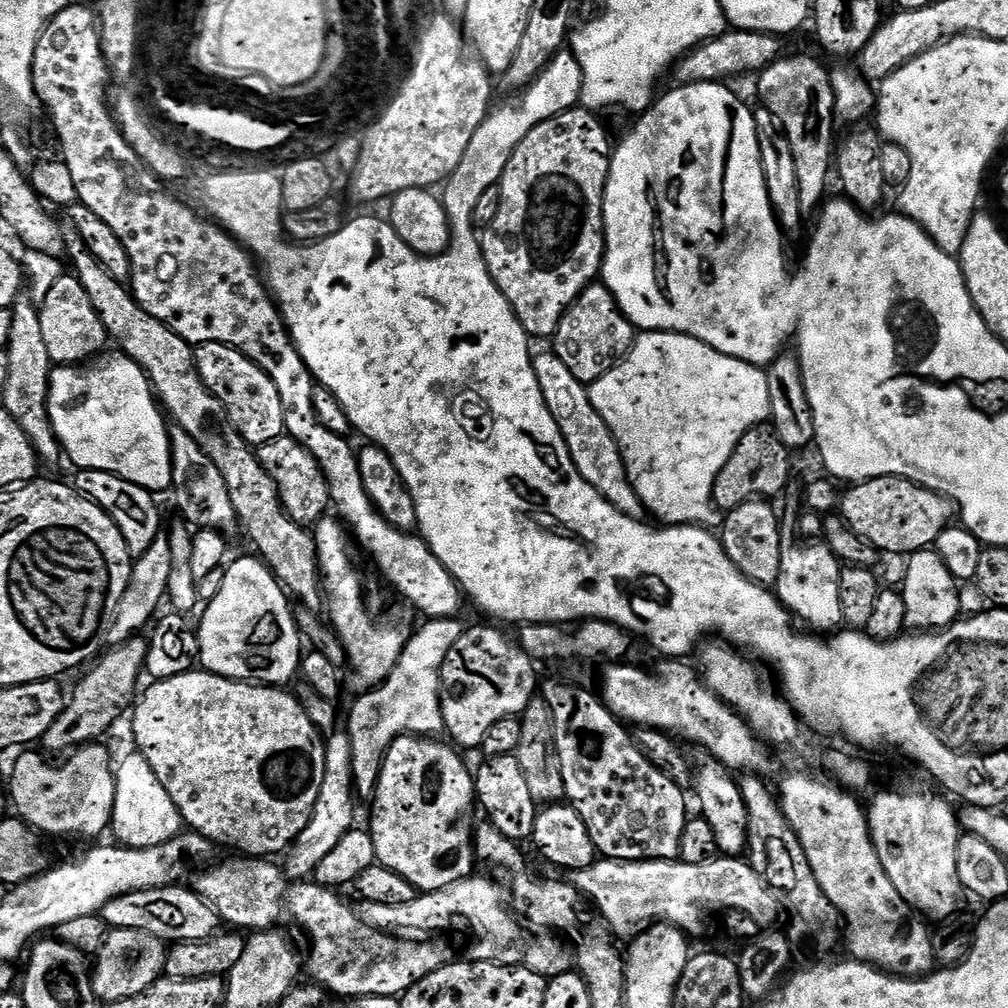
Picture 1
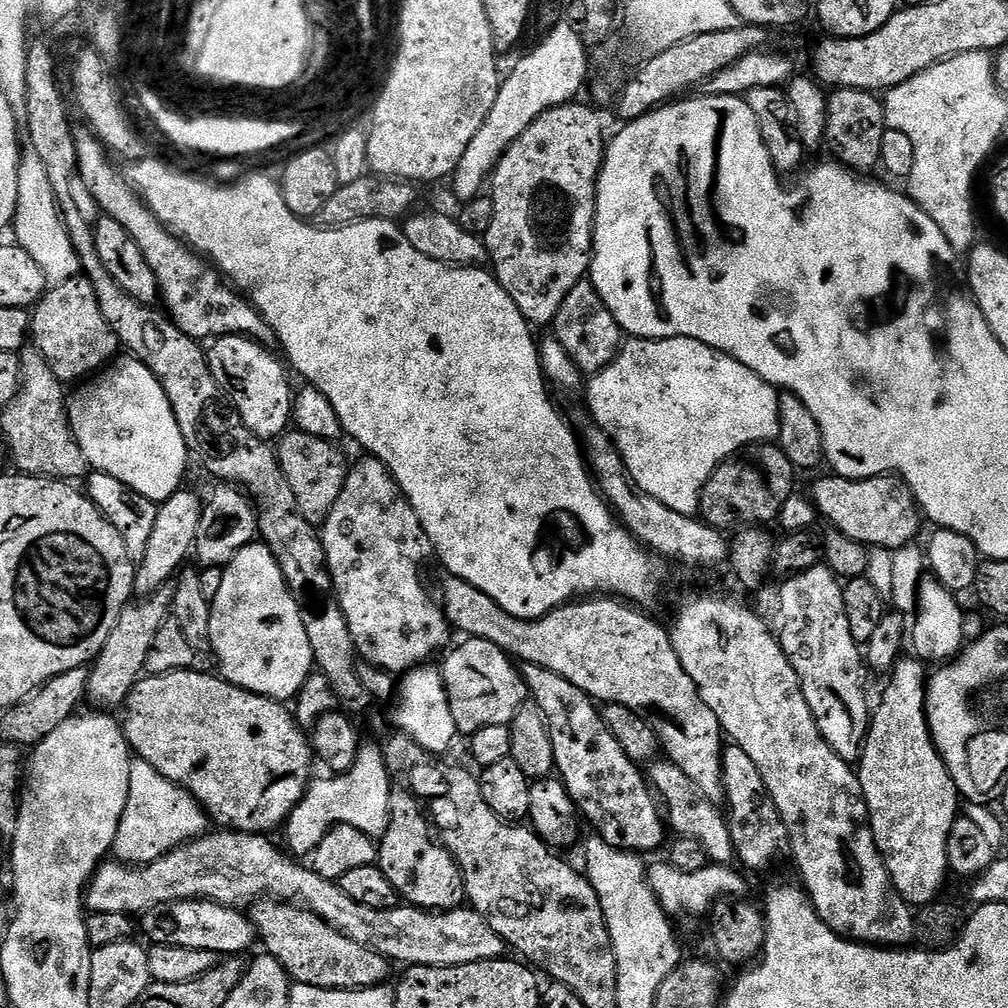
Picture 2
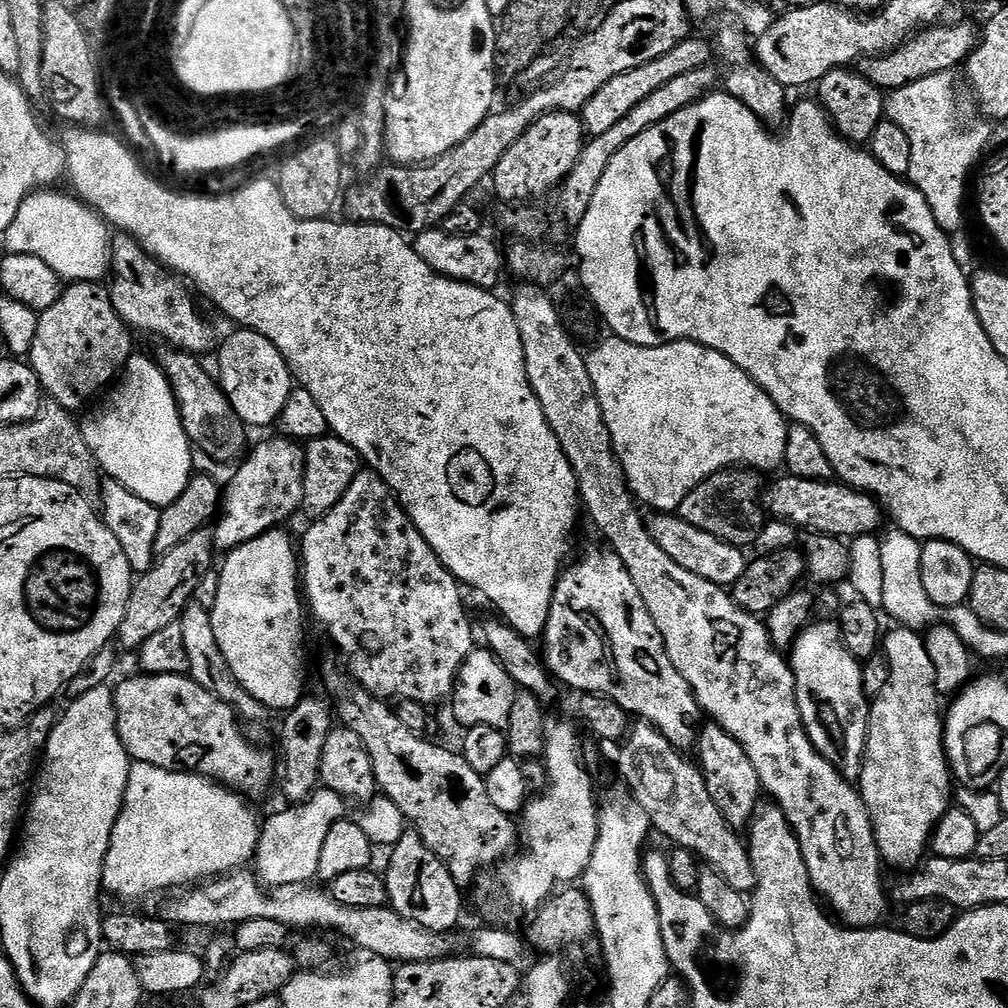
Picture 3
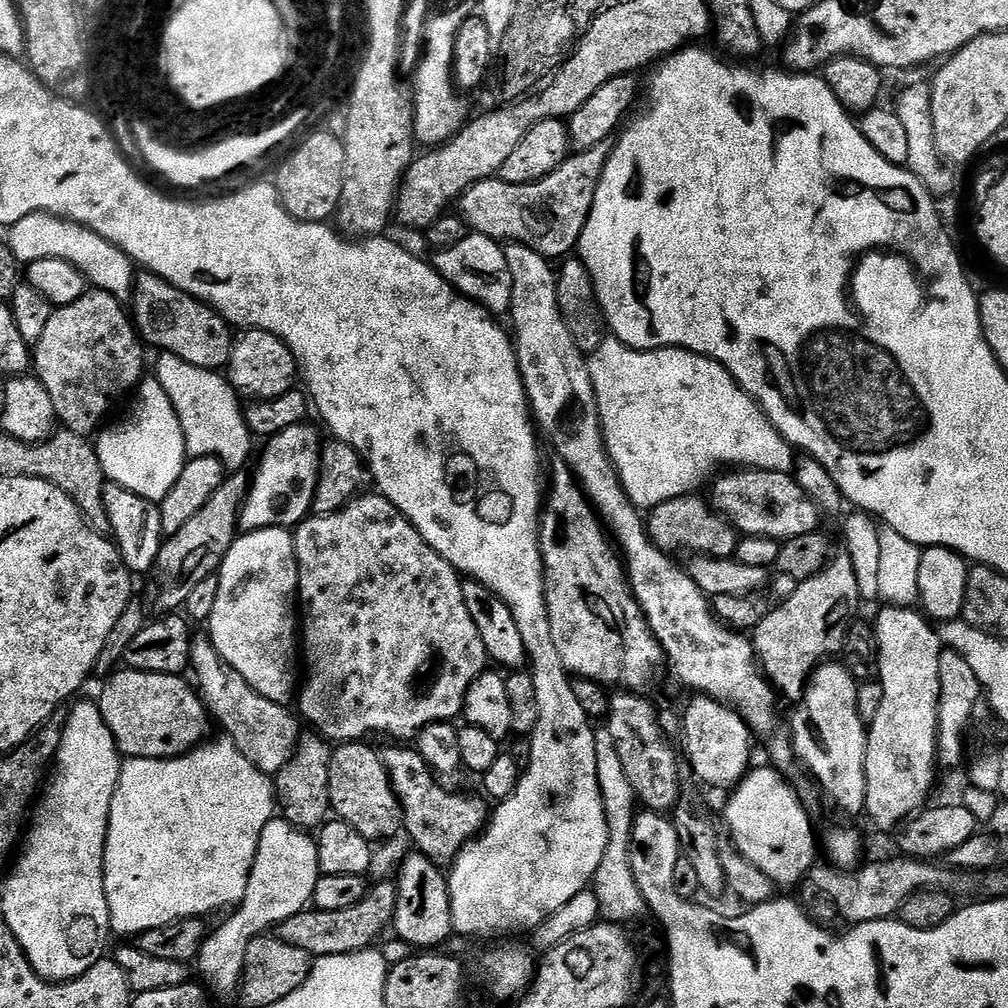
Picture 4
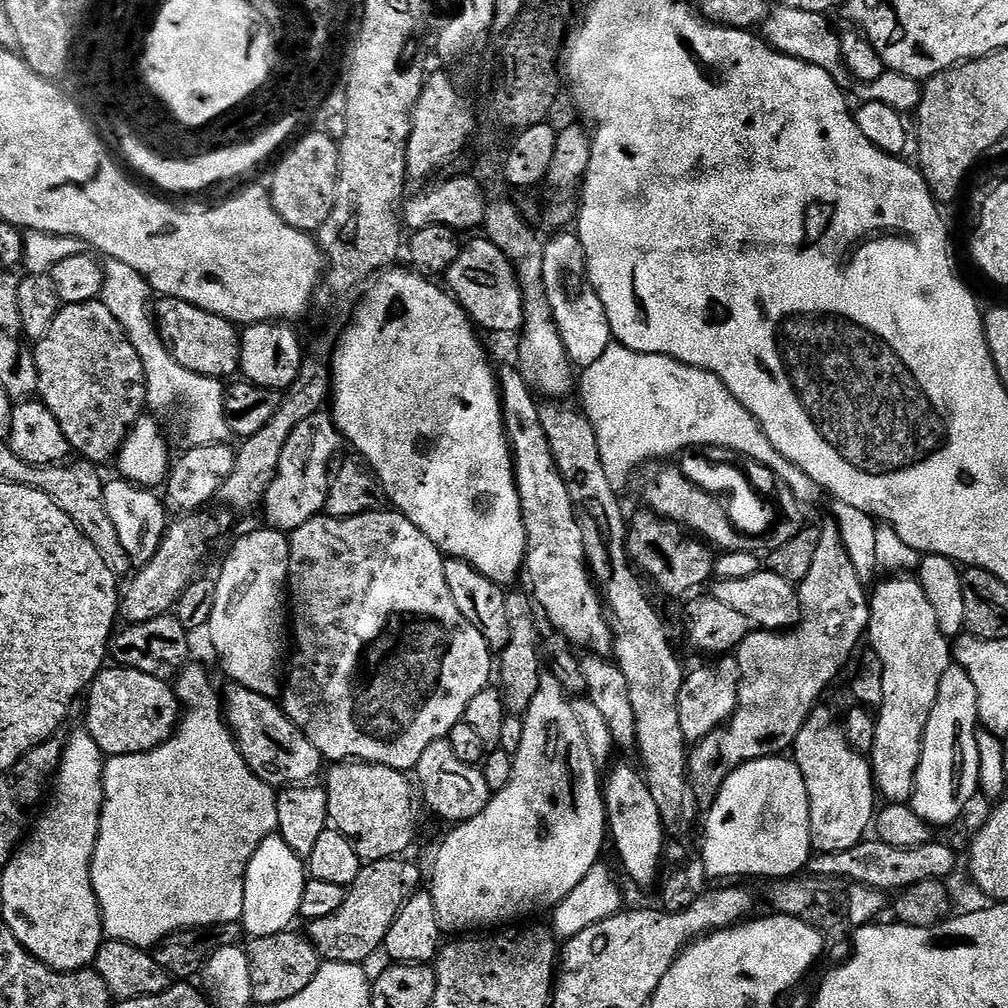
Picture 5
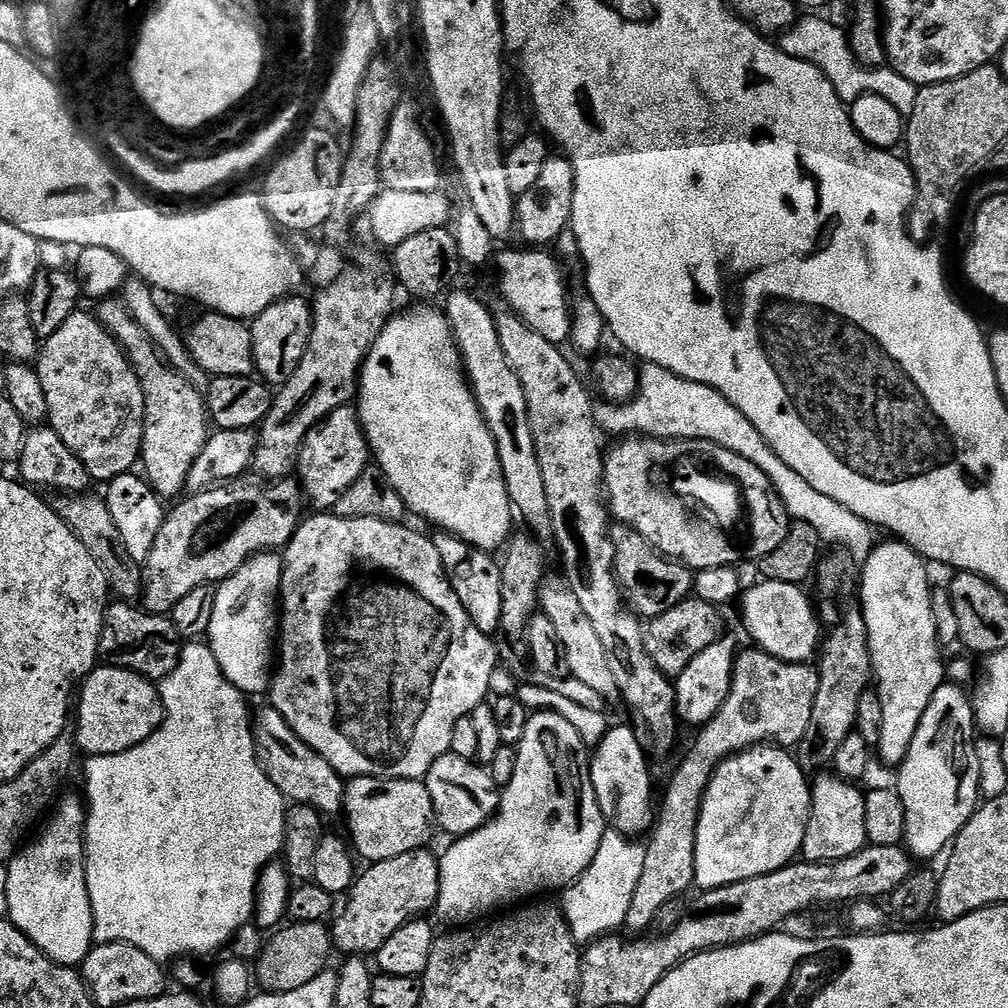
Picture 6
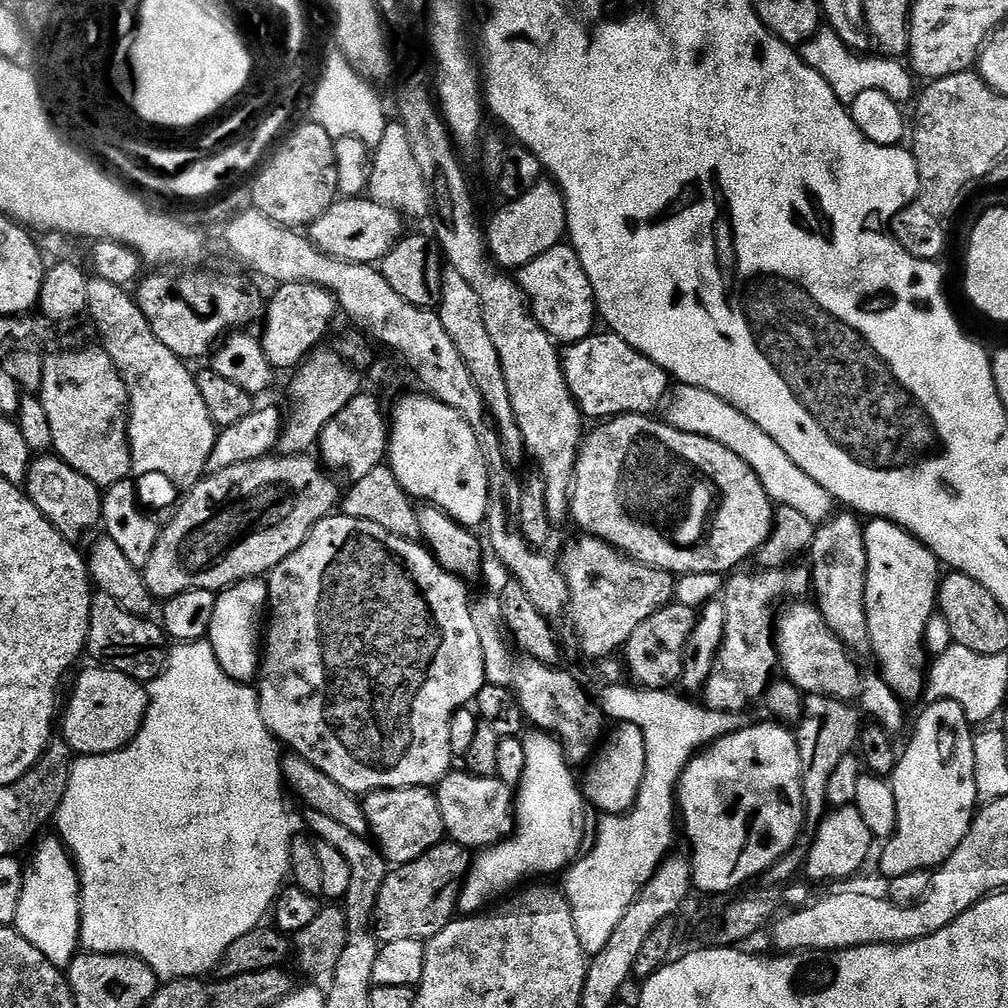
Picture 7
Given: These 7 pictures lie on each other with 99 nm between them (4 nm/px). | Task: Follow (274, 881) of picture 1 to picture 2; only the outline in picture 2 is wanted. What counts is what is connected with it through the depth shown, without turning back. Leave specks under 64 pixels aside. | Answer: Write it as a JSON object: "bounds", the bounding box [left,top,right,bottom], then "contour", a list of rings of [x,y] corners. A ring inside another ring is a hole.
{"bounds":[251,898,390,990],"contour":[[[261,898],[251,905],[252,925],[256,928],[263,951],[274,957],[295,983],[319,988],[359,990],[374,988],[385,983],[390,962],[384,956],[371,952],[366,946],[343,936],[322,917],[303,906]]]}

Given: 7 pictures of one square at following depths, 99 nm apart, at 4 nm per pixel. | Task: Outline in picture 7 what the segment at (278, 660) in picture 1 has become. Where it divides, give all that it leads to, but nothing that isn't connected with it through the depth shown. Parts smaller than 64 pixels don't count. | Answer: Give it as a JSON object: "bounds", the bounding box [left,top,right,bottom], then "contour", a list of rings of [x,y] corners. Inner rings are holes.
{"bounds":[206,578,268,682],"contour":[[[260,578],[243,580],[217,595],[214,618],[210,618],[210,630],[206,639],[212,645],[222,670],[226,670],[230,678],[241,682],[257,679],[262,659],[262,629],[266,624],[267,607],[268,585]]]}

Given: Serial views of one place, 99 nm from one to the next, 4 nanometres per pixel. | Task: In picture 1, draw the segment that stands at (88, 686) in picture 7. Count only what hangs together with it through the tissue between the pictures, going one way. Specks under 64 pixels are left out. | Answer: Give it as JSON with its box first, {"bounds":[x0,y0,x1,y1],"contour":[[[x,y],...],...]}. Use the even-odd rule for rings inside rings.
{"bounds":[131,670,326,858],"contour":[[[193,670],[152,682],[145,692],[143,689],[139,693],[135,701],[134,711],[131,713],[132,736],[140,747],[137,748],[139,755],[144,756],[146,762],[150,762],[150,770],[154,770],[158,782],[166,786],[166,794],[170,794],[174,806],[178,806],[181,821],[213,845],[225,844],[228,848],[237,848],[240,851],[237,853],[247,854],[252,858],[268,858],[273,855],[271,852],[283,853],[291,848],[298,834],[302,834],[302,830],[306,830],[306,826],[312,821],[314,802],[318,802],[318,790],[322,790],[322,778],[326,774],[326,740],[320,729],[314,726],[312,716],[302,700],[291,696],[288,691],[284,686],[231,680],[225,676],[216,676],[212,672]]]}

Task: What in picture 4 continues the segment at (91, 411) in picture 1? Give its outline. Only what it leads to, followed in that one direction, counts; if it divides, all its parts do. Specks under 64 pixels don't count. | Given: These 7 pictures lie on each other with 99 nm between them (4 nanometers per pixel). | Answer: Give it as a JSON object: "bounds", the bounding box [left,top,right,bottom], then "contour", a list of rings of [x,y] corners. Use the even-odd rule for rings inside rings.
{"bounds":[95,379,188,502],"contour":[[[156,379],[141,380],[131,400],[132,409],[128,417],[117,424],[109,423],[95,437],[98,462],[111,483],[147,500],[159,502],[166,498],[166,494],[170,494],[174,482],[178,482],[178,474],[182,474],[184,469],[188,456],[184,435],[172,403]]]}

